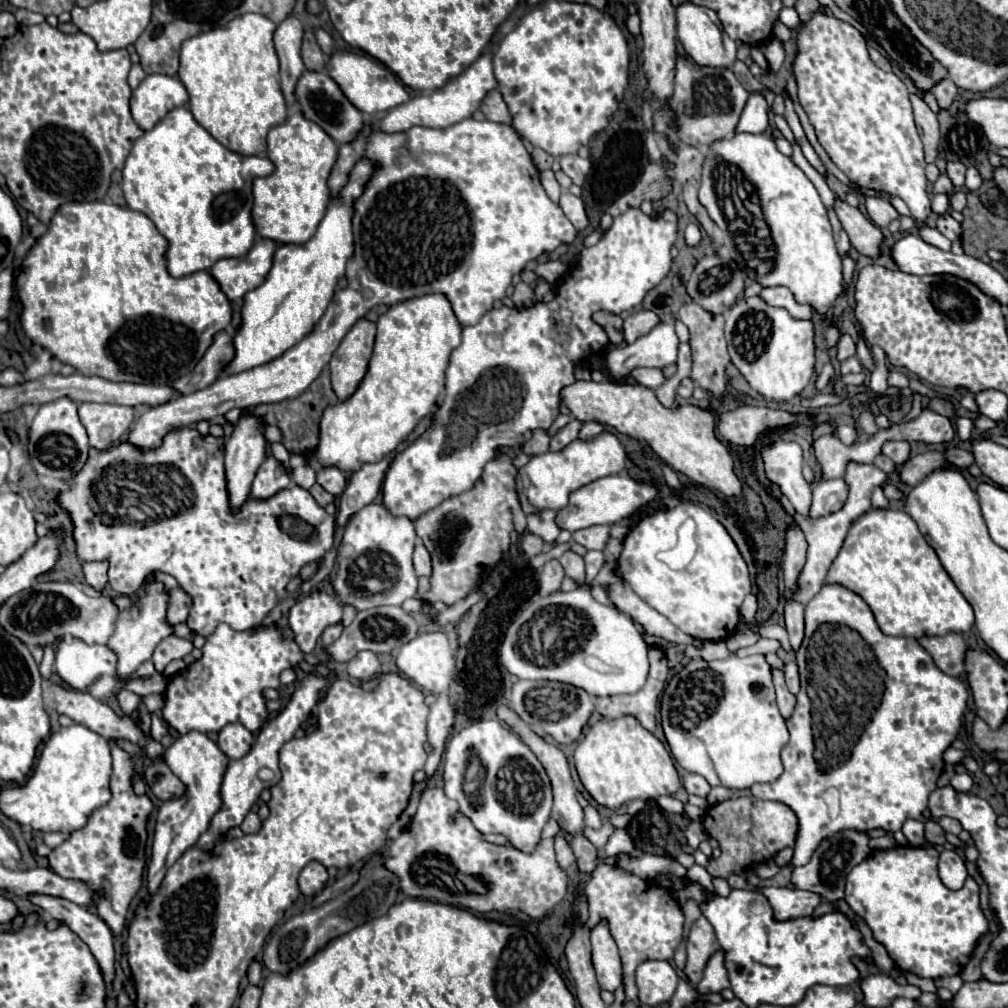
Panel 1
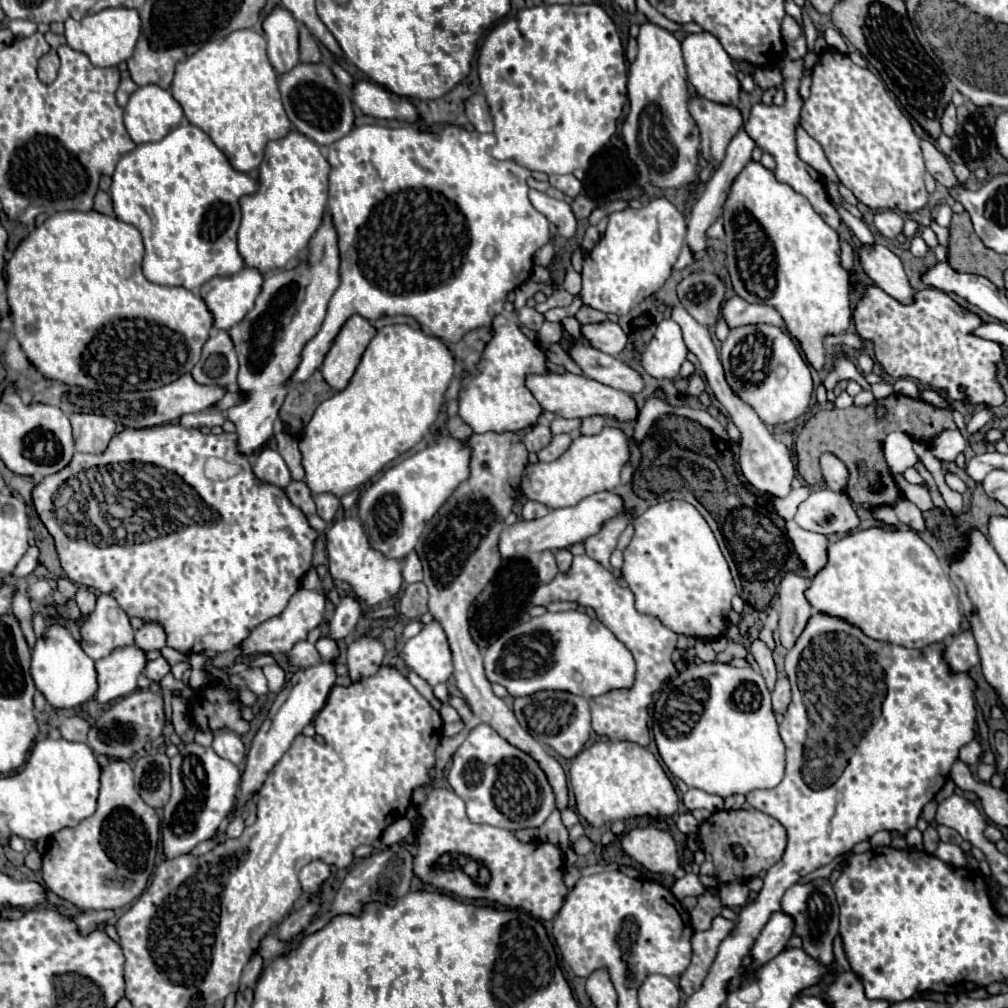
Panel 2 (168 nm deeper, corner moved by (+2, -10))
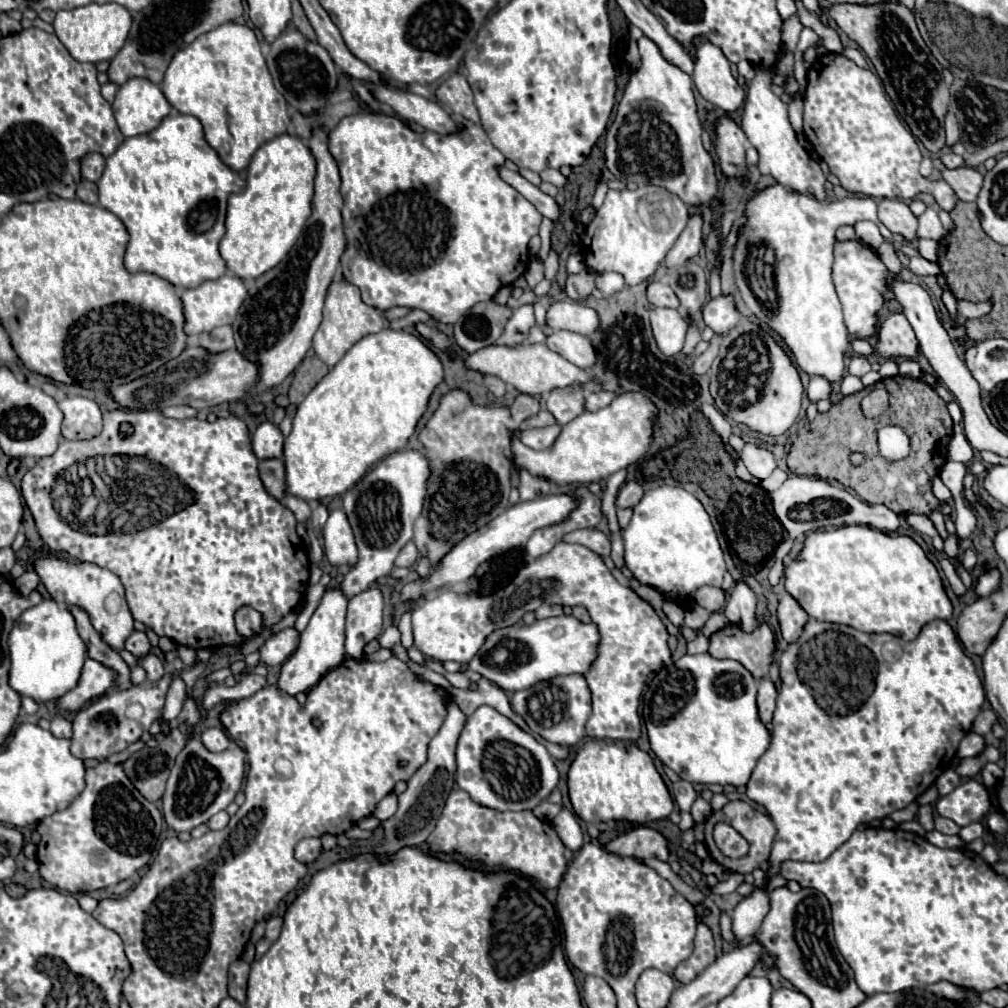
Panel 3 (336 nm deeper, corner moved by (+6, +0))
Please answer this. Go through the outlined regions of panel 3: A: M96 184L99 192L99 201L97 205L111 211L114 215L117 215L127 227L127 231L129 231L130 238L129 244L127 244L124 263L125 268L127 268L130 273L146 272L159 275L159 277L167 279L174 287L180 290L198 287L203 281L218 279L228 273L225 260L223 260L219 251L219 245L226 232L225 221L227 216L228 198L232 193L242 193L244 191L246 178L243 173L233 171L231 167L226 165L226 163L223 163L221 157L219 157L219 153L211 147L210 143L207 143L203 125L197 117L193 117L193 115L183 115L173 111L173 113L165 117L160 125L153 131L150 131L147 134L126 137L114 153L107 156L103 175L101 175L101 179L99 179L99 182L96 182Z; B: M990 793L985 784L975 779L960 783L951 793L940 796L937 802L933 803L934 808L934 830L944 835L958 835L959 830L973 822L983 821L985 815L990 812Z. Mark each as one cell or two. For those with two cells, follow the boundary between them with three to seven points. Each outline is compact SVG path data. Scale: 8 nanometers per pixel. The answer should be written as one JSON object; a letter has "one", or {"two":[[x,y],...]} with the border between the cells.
{"A":"one","B":{"two":[[935,813],[954,820],[961,827]]}}

